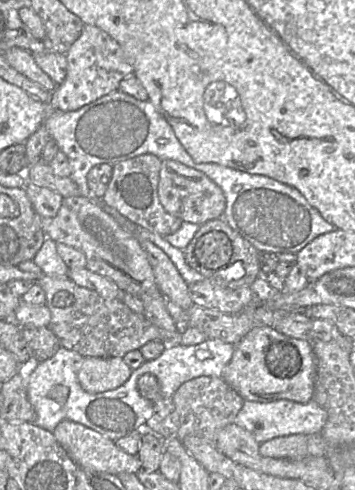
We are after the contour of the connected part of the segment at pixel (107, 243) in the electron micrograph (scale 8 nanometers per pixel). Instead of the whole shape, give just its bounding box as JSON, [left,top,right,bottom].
[41,195,158,296]

